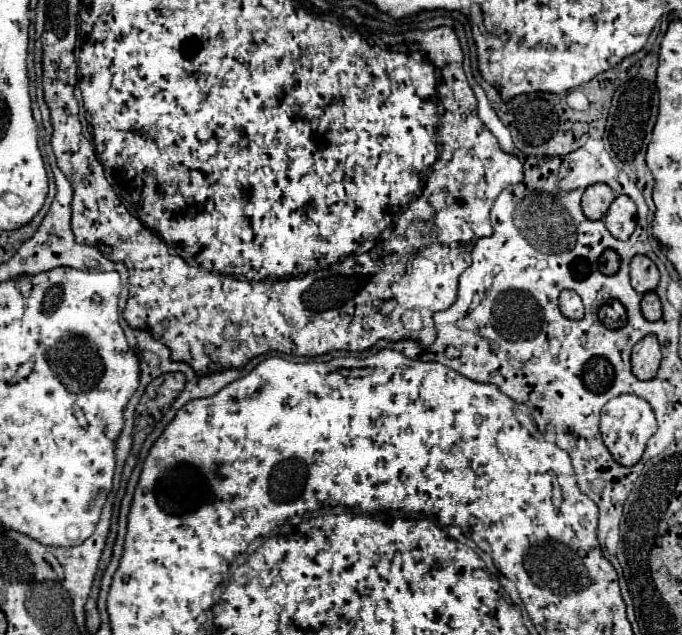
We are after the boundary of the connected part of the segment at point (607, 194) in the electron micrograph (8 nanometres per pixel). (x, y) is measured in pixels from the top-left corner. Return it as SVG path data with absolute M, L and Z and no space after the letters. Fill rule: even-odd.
M604 183L590 185L582 195L582 211L588 219L602 219L614 199L616 193L608 185Z

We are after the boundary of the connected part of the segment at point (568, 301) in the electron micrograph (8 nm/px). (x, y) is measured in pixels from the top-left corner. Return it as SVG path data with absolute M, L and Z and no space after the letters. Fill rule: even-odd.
M562 291L560 293L560 311L562 315L570 317L570 319L582 319L584 317L584 305L582 299L576 291Z

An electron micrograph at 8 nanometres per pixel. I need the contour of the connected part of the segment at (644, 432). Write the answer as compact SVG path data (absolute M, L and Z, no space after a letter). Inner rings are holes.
M632 393L618 395L602 407L600 431L602 431L604 445L608 447L612 457L620 465L630 467L630 465L636 465L640 461L648 439L656 433L656 417L654 417L654 411L652 411L652 407L646 399L642 399L638 395L632 395Z

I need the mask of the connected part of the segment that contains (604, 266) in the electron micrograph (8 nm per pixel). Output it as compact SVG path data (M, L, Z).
M608 249L608 251L604 251L604 253L600 255L598 265L600 265L600 271L602 271L604 275L614 275L614 273L618 271L618 267L620 267L620 257L618 257L616 251Z

